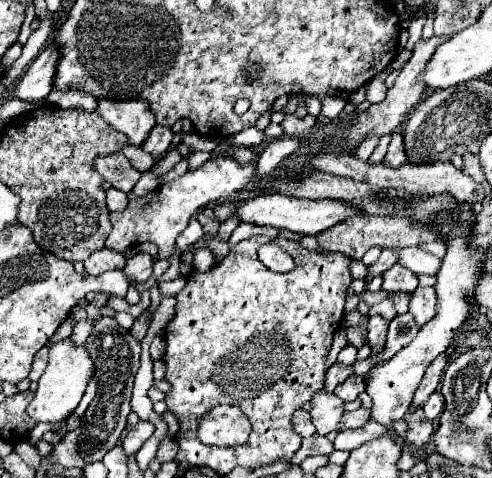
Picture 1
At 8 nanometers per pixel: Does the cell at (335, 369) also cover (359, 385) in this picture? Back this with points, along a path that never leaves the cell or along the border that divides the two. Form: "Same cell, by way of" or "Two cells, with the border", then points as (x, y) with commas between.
Two cells, with the border (334, 393), (334, 390), (336, 389), (336, 386), (338, 386), (338, 384), (344, 382), (344, 380), (348, 378), (348, 376), (353, 375)

